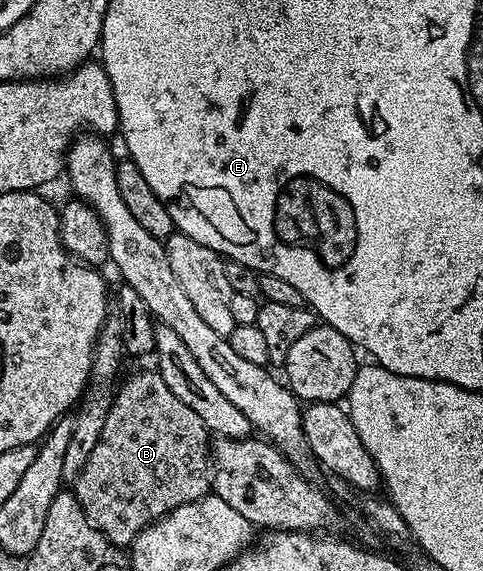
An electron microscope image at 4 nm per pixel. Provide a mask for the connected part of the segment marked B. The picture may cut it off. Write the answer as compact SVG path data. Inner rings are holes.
M157 370L138 372L113 393L103 433L92 450L72 491L84 514L105 534L107 541L125 549L134 543L140 532L166 513L186 503L196 502L212 488L212 436L196 410L184 406Z

